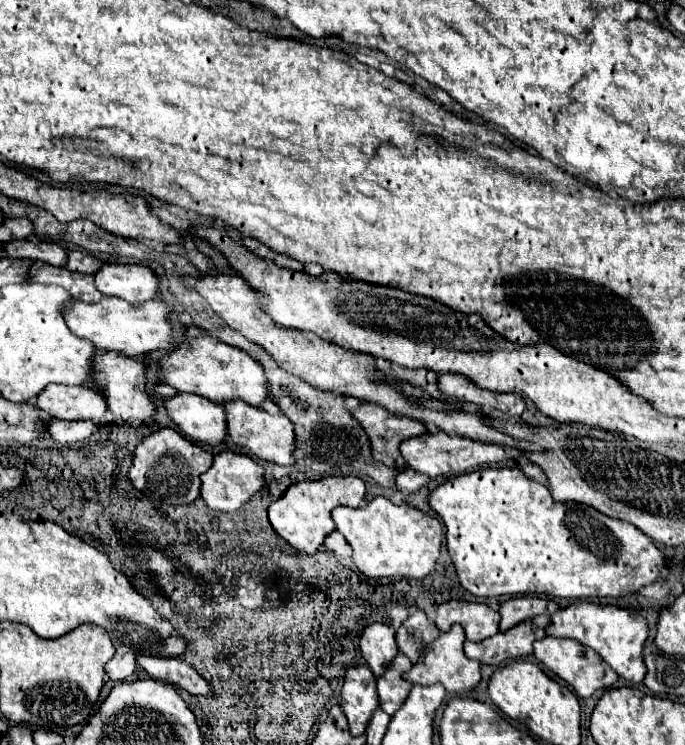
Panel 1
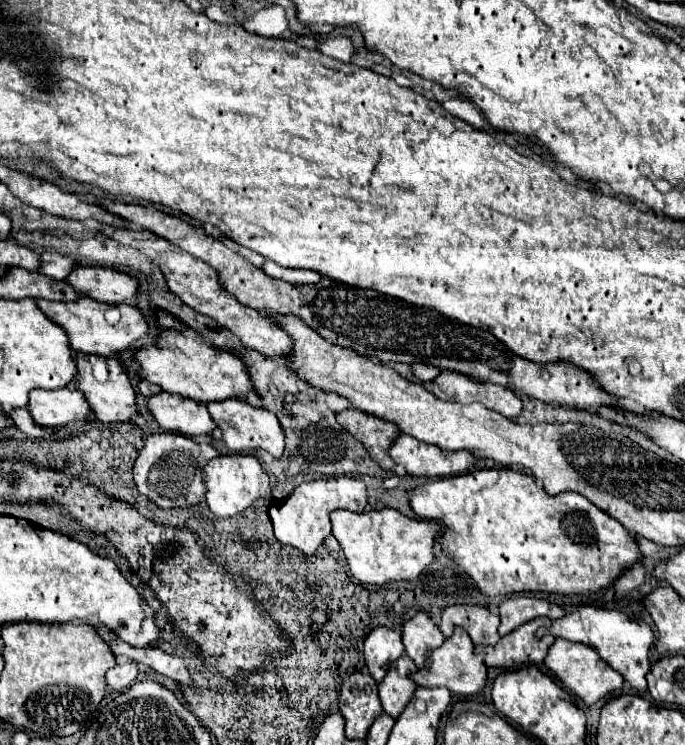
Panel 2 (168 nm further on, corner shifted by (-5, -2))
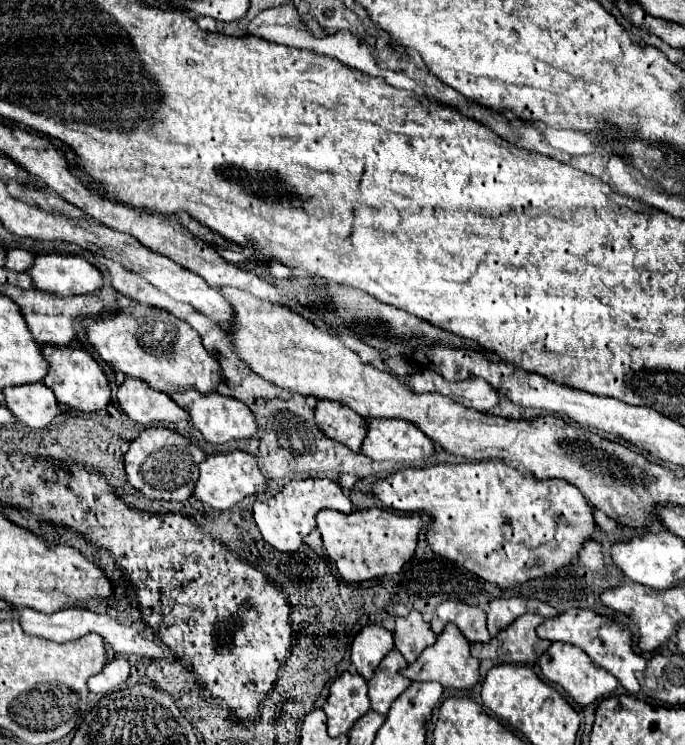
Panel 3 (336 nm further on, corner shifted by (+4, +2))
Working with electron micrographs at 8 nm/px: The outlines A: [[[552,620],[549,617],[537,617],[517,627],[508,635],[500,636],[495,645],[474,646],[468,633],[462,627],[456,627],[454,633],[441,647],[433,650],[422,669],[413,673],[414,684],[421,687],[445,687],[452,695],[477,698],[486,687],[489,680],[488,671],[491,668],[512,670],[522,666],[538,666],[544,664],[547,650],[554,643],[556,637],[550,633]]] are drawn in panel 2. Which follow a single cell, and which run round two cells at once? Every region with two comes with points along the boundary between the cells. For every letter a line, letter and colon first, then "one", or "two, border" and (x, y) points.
A: two, border (474, 646), (473, 649), (482, 657), (484, 664), (489, 668)

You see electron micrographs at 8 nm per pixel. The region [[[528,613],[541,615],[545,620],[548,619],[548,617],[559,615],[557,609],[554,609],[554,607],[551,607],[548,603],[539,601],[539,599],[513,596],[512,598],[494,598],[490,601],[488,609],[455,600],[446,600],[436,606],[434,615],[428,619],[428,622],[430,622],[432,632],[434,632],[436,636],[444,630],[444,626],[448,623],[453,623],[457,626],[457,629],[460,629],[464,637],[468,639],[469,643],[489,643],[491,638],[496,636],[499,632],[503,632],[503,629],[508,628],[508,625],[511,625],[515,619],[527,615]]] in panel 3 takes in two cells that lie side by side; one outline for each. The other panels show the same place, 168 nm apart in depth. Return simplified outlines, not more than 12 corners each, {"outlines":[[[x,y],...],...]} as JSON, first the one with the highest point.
{"outlines":[[[494,598],[487,612],[491,638],[520,616],[559,615],[539,599]],[[446,600],[428,619],[437,636],[453,623],[469,643],[489,643],[487,612]]]}

